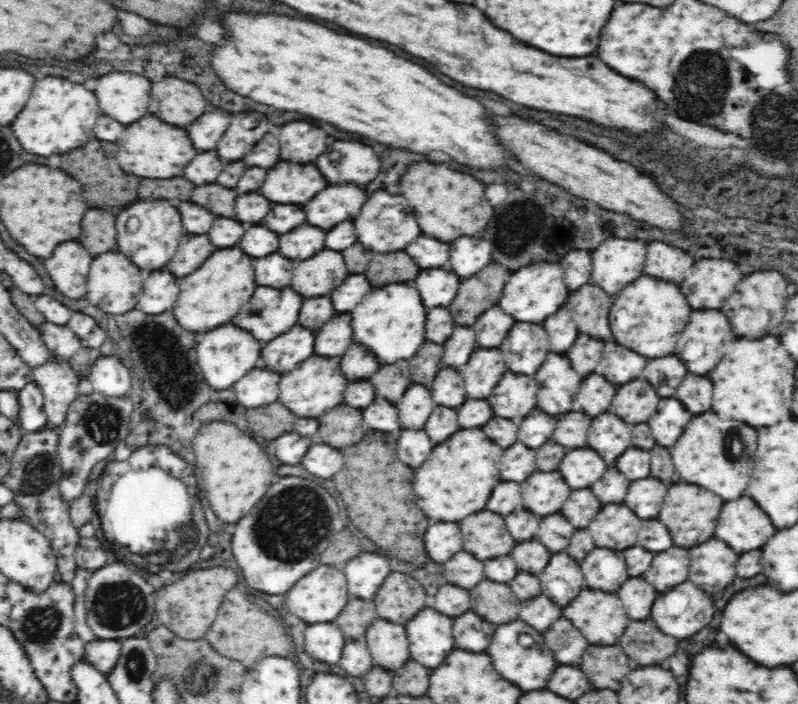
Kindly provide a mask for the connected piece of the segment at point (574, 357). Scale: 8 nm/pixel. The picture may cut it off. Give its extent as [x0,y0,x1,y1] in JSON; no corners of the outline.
[566,334,604,376]

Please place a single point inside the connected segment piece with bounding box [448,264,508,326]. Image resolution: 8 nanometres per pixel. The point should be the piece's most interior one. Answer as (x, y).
(479, 293)

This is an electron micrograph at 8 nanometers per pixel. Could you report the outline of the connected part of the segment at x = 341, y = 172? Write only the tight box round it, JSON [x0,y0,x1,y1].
[316,142,380,184]

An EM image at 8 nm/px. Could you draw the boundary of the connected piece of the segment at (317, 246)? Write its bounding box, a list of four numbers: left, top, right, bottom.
[280,224,324,260]

